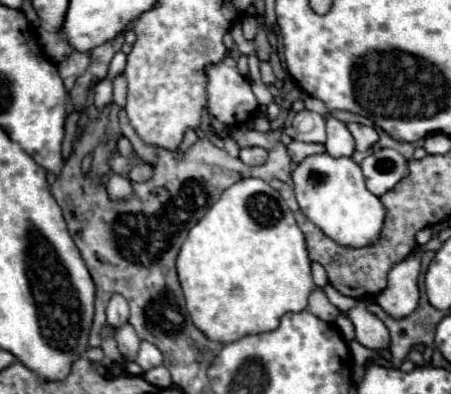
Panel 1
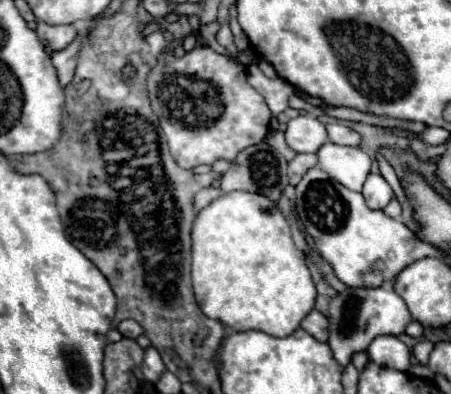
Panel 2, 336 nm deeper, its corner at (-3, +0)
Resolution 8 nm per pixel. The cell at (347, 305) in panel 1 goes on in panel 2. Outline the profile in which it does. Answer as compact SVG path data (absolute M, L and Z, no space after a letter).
M230 192L202 208L192 226L192 284L202 312L234 332L260 330L276 338L292 334L314 308L316 288L304 254L296 248L290 224L278 206L254 192Z

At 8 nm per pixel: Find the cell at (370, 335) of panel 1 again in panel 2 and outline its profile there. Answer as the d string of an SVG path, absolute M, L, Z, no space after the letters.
M376 336L368 346L368 356L380 366L388 366L400 372L410 368L410 348L396 336Z

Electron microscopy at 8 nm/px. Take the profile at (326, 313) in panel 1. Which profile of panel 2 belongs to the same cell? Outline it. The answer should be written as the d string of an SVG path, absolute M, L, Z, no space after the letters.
M312 310L300 324L300 328L304 328L308 334L312 334L316 340L320 342L326 342L328 340L328 330L330 330L330 322L328 318L318 312L318 310Z

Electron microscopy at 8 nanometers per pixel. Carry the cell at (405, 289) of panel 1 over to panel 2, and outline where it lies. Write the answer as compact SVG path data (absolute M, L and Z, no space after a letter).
M348 288L330 302L330 338L328 344L334 352L334 358L346 366L354 352L366 350L370 342L380 334L398 336L412 322L406 302L394 292L394 288Z

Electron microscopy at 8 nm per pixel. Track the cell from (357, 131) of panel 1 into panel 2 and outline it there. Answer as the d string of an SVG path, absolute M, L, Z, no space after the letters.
M344 122L328 124L326 130L328 130L328 138L336 144L344 144L344 146L360 146L362 144L362 136Z

